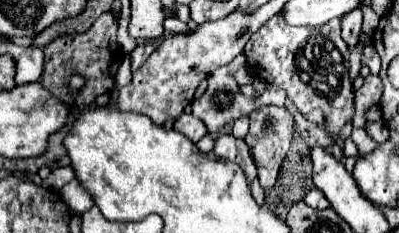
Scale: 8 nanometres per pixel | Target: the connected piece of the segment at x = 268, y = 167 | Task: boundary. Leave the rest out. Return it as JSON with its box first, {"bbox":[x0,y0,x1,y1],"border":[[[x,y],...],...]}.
{"bbox":[245,105,295,189],"border":[[[267,105],[267,107],[259,107],[251,113],[251,125],[249,125],[249,133],[245,137],[245,143],[251,149],[251,157],[257,165],[257,175],[259,175],[263,189],[271,189],[277,181],[279,167],[281,167],[281,163],[289,151],[289,143],[293,139],[293,131],[295,131],[293,127],[295,127],[293,115],[285,107]]]}

